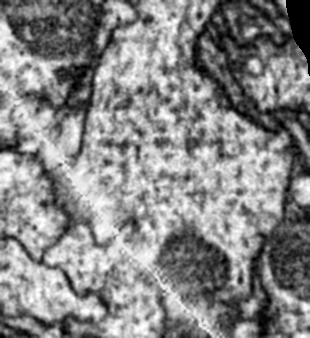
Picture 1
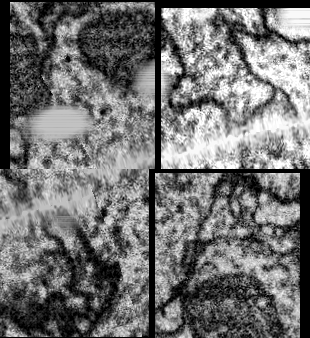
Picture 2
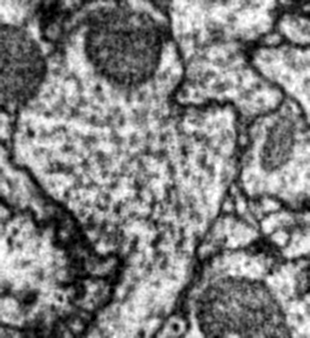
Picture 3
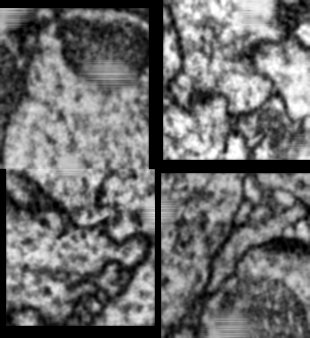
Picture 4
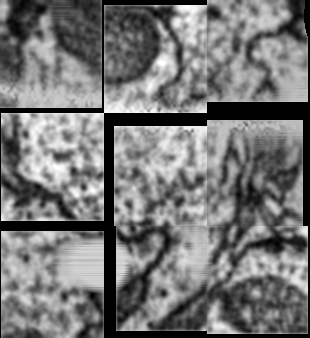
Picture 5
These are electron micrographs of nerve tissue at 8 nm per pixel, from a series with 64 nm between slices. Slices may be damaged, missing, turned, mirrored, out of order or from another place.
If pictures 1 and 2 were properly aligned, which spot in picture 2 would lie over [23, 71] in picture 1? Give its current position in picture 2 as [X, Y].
[262, 267]

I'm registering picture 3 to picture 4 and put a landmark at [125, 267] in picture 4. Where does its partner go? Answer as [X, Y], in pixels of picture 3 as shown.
[106, 287]

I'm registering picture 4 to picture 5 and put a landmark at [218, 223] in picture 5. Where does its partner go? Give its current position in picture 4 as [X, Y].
[226, 210]

